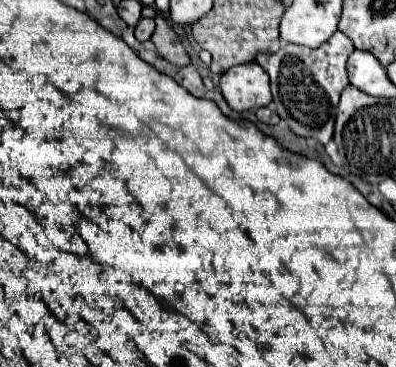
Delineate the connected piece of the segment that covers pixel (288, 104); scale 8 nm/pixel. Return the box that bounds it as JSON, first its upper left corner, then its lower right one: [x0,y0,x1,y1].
[255,31,353,143]

